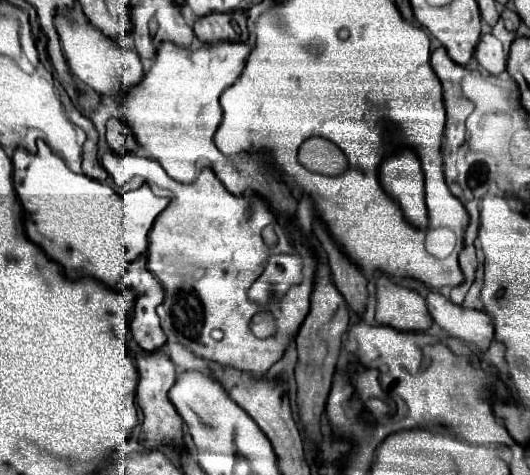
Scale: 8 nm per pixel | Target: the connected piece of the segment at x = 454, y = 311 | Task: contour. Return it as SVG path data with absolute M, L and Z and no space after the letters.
M429 291L425 299L433 321L441 327L443 333L475 345L479 353L487 351L489 343L493 341L493 321L485 311L459 307L433 291Z

